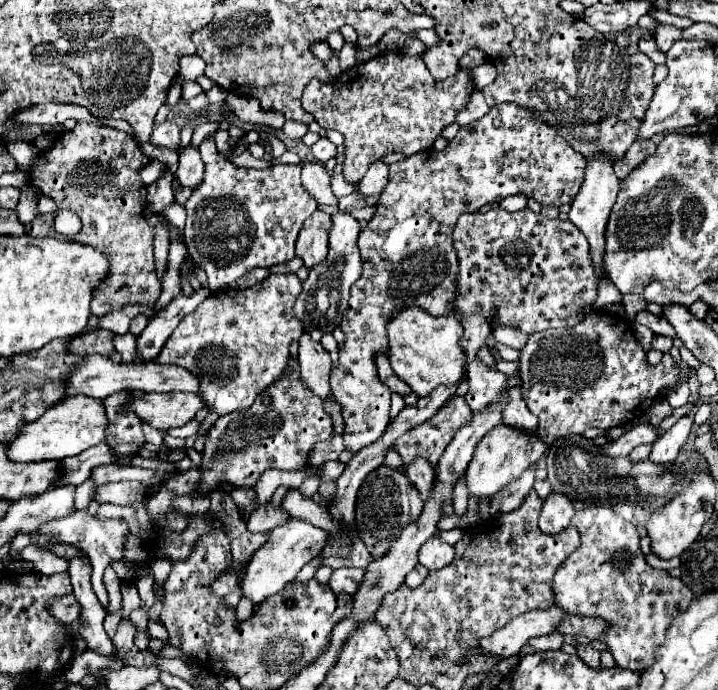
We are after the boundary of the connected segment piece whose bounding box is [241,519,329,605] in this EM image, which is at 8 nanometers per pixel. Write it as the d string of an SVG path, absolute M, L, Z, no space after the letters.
M289 519L285 525L275 527L269 535L269 541L263 543L249 559L247 575L241 585L243 597L249 597L255 605L259 605L269 595L281 593L285 589L285 585L301 571L301 567L323 551L323 547L327 545L327 539L329 537L323 529L319 529L307 521L301 521L301 519Z

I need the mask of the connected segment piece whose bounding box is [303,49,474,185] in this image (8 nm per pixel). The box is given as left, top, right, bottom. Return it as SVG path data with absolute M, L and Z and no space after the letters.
M391 49L343 71L333 83L311 79L303 91L303 107L315 117L321 129L335 129L343 135L343 177L355 185L387 153L431 149L441 131L467 107L473 91L467 71L459 70L454 77L437 83L421 57L411 57L403 49Z

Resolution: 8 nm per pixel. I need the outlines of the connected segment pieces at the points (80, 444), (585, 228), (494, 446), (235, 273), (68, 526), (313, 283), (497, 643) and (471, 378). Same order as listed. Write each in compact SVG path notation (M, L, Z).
M87 395L65 397L57 405L49 407L41 419L25 425L17 439L5 443L9 447L7 455L19 463L35 463L35 461L51 461L65 459L69 455L79 455L81 451L105 441L107 417L103 409L103 401L89 399Z
M609 155L589 157L587 167L585 167L585 183L583 183L579 195L575 197L573 205L571 205L569 221L575 223L585 233L585 237L589 239L593 267L595 267L597 275L603 275L603 265L601 265L603 255L601 255L601 251L603 251L603 245L605 245L605 223L609 219L609 213L611 213L611 207L615 203L617 191L619 191L619 177L613 173L613 163L611 163Z
M503 423L493 427L493 431L489 431L485 439L477 445L475 455L465 471L467 495L477 499L493 497L499 489L503 489L507 483L517 479L517 475L521 475L521 471L525 471L529 463L537 463L545 451L547 451L547 445L537 435L529 437L523 431L517 431L515 427L507 427Z
M205 139L199 147L199 153L205 163L205 179L203 183L193 191L193 195L187 199L187 225L185 225L185 245L189 245L189 257L197 267L207 271L207 287L201 291L195 291L191 297L179 295L175 297L155 319L149 321L145 331L137 335L137 349L139 349L139 361L155 361L161 347L173 333L173 327L199 303L205 301L205 297L221 291L225 285L237 281L245 273L249 273L255 267L273 267L277 263L291 261L295 257L295 241L299 235L299 229L303 227L303 221L317 209L317 201L305 191L301 185L301 165L271 165L269 169L245 169L235 167L227 159L221 159L217 155L217 147L213 139Z
M77 511L77 513L71 515L71 517L65 517L65 519L57 519L57 521L53 521L53 523L47 523L45 527L41 527L41 531L43 531L43 533L53 533L55 539L59 539L59 541L63 541L63 543L69 543L69 545L75 545L77 549L89 553L93 571L99 571L99 575L93 575L93 577L91 577L93 591L97 593L99 603L101 603L103 609L107 611L107 609L109 609L109 597L107 597L107 591L105 591L105 585L103 585L103 569L109 567L113 561L123 559L125 539L127 539L127 533L129 533L127 523L123 523L123 521L113 521L113 519L97 519L97 517L89 515L87 511Z
M335 213L331 217L329 253L325 257L325 263L319 263L309 271L309 277L303 283L303 293L295 301L295 315L301 319L307 331L311 331L311 327L315 325L325 327L339 323L341 313L349 303L349 289L361 277L361 255L357 249L359 231L361 231L359 221L349 213Z
M559 607L551 609L537 609L529 611L525 615L519 615L517 619L509 621L505 627L495 631L493 635L481 639L479 649L483 655L493 655L499 659L509 659L519 653L519 649L531 639L541 637L547 633L553 633L561 619L565 619L567 613Z
M479 359L467 365L467 381L469 393L465 395L465 401L471 411L479 411L489 403L497 403L501 399L501 391L505 389L505 375L497 367L489 367Z

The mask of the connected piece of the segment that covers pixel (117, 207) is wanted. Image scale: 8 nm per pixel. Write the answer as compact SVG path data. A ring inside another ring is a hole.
M77 123L75 129L65 131L51 147L43 149L31 165L29 183L39 189L39 193L51 197L59 209L77 213L83 227L77 235L67 237L37 217L37 223L31 221L25 225L27 233L33 237L85 243L109 259L109 275L101 281L101 287L93 291L91 311L97 317L123 305L141 303L153 307L161 293L161 281L157 279L153 261L153 227L143 219L147 189L139 177L139 171L149 161L129 133L93 123Z

